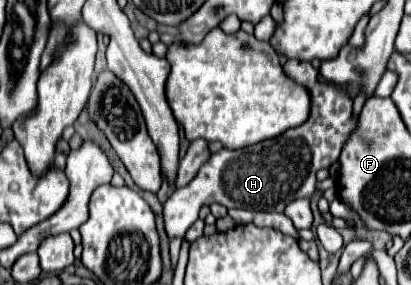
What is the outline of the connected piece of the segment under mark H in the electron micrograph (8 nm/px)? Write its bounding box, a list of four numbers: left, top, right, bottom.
[164,60,356,238]

